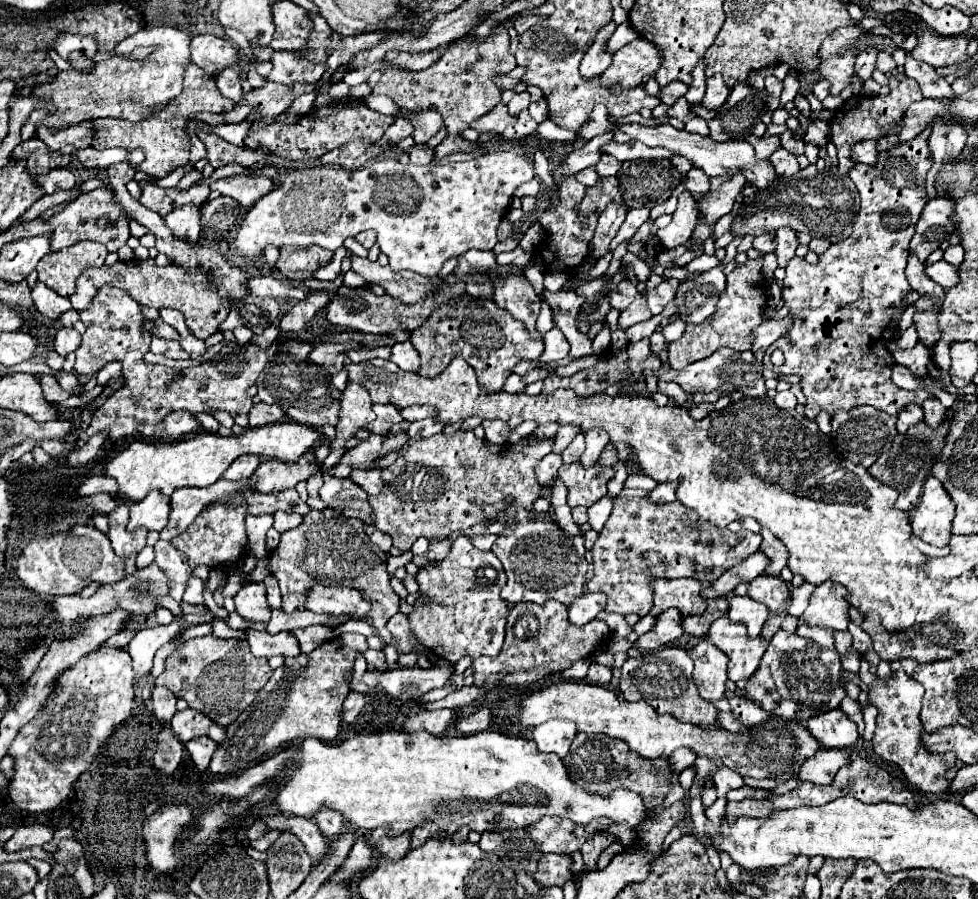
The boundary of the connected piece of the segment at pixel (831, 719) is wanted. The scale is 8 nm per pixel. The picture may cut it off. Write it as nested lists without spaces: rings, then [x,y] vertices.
[[[841,709],[811,717],[807,723],[813,737],[827,749],[851,747],[859,739],[857,725]]]

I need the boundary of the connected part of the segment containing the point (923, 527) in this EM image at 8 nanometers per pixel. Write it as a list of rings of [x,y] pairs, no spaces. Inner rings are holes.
[[[929,477],[923,487],[923,495],[919,499],[919,505],[915,507],[911,525],[913,535],[919,539],[945,547],[949,545],[951,537],[951,521],[955,517],[955,505],[945,487],[937,477]]]

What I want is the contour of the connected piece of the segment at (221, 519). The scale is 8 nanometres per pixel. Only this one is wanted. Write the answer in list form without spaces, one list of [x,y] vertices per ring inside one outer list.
[[[235,495],[229,503],[221,505],[211,505],[207,507],[191,525],[185,533],[177,535],[171,539],[171,545],[185,553],[189,565],[209,565],[209,567],[219,567],[223,563],[235,563],[241,553],[247,549],[247,533],[245,533],[245,515],[247,515],[247,505],[241,495]]]

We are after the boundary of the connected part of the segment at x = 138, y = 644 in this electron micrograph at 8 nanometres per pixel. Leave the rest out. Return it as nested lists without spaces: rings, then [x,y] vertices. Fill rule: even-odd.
[[[173,619],[171,625],[159,625],[153,629],[143,629],[139,633],[135,633],[133,641],[127,645],[129,655],[133,657],[133,669],[135,669],[135,685],[149,675],[151,665],[153,665],[153,655],[157,653],[159,647],[163,647],[165,643],[169,643],[171,639],[175,639],[181,631],[183,621],[181,619]]]

